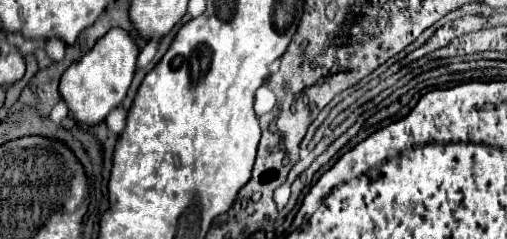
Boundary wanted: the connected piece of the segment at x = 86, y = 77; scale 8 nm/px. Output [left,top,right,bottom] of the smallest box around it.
[58,29,138,127]

